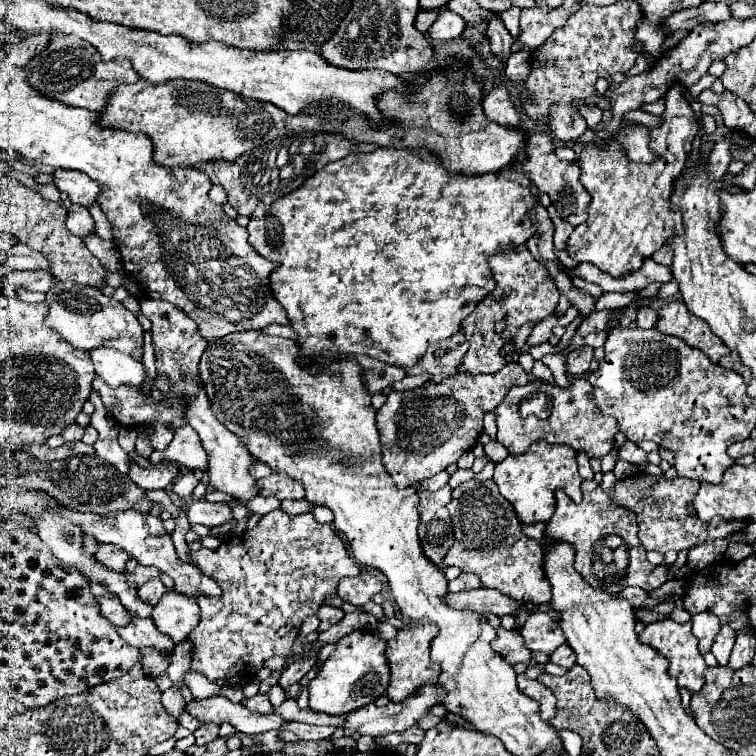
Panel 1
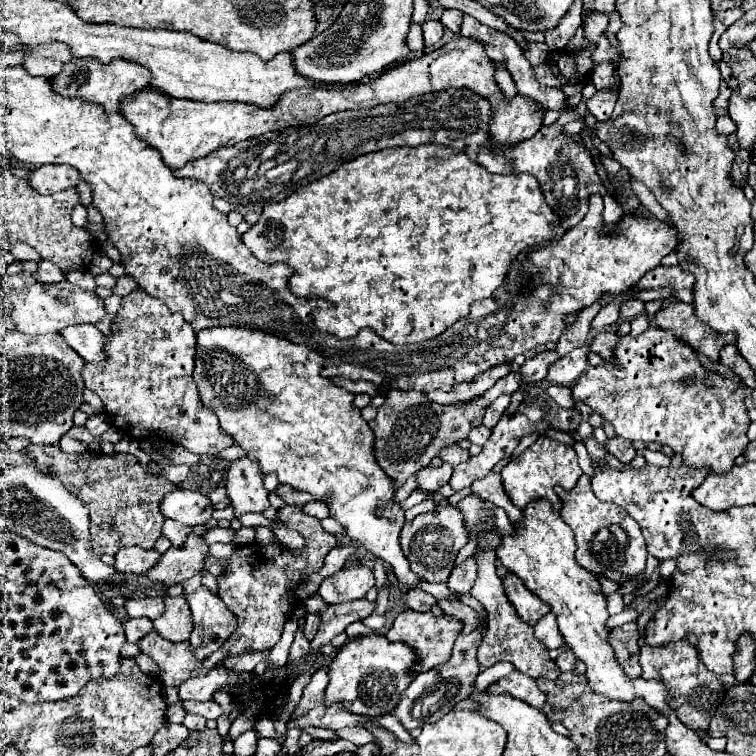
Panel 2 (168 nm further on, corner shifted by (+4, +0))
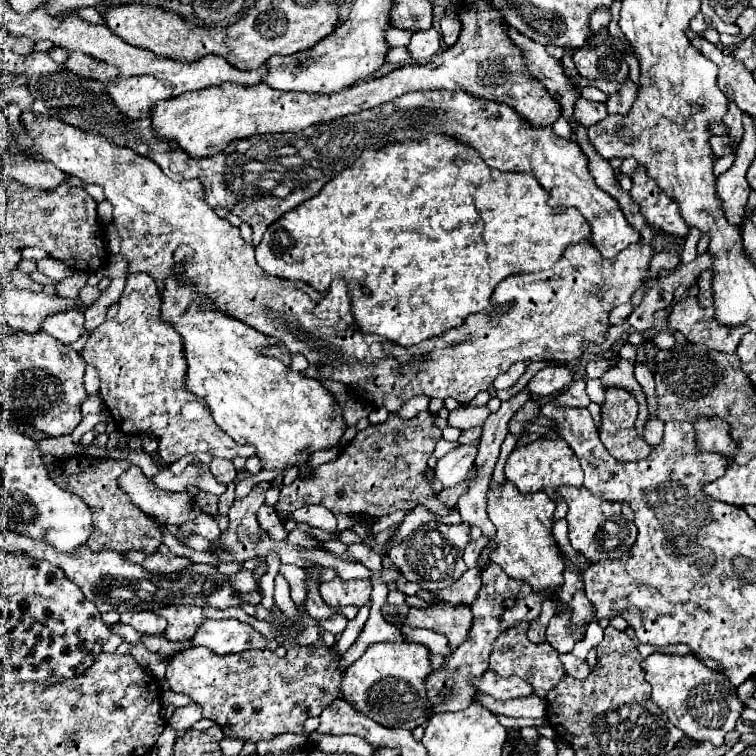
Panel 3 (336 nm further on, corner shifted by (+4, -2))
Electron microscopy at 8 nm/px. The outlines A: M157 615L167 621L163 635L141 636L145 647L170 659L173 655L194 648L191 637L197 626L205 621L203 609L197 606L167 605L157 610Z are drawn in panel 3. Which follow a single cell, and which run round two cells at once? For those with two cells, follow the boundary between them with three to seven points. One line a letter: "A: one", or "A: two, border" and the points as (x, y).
A: two, border (163, 636), (170, 641), (190, 640)

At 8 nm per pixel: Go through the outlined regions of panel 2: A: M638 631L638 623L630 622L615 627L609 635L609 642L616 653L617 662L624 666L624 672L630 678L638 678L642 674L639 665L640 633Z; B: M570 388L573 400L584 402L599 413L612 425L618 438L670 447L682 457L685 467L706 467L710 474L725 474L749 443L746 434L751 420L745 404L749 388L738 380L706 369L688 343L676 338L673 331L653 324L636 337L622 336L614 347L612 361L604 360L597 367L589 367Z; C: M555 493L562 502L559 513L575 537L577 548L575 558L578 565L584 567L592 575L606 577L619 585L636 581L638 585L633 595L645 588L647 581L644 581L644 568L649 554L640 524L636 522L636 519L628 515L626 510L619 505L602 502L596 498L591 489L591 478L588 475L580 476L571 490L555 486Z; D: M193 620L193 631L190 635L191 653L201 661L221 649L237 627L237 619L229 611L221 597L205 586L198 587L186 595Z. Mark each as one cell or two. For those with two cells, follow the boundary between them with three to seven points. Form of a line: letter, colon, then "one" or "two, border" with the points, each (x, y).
A: one
B: one
C: one
D: one

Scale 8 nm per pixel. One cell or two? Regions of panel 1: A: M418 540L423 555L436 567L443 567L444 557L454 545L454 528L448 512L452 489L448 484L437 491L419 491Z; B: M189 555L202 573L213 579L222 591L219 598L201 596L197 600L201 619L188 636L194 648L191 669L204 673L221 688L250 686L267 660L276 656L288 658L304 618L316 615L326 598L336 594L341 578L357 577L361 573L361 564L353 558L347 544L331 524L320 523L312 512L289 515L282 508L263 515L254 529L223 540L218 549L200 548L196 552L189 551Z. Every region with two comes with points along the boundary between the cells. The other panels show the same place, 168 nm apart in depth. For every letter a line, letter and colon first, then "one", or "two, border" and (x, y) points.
A: one
B: one

